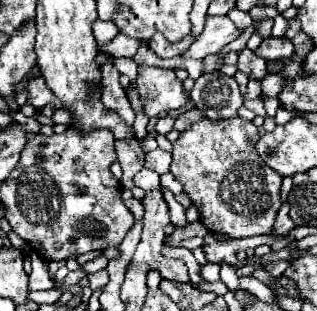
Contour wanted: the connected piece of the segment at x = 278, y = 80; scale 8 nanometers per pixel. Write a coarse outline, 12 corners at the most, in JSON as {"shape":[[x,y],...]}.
{"shape":[[267,73],[261,81],[263,97],[277,97],[285,85],[277,73]]}

